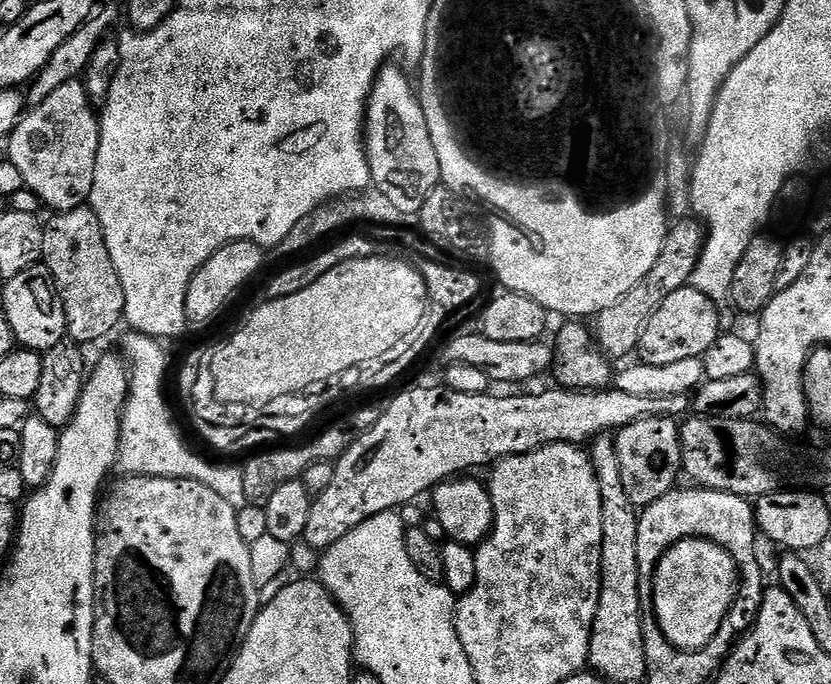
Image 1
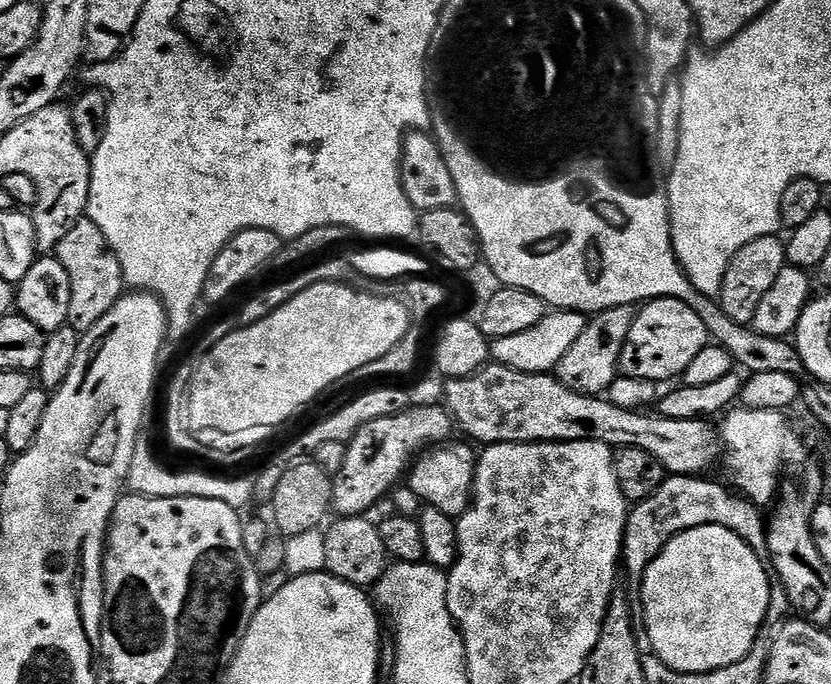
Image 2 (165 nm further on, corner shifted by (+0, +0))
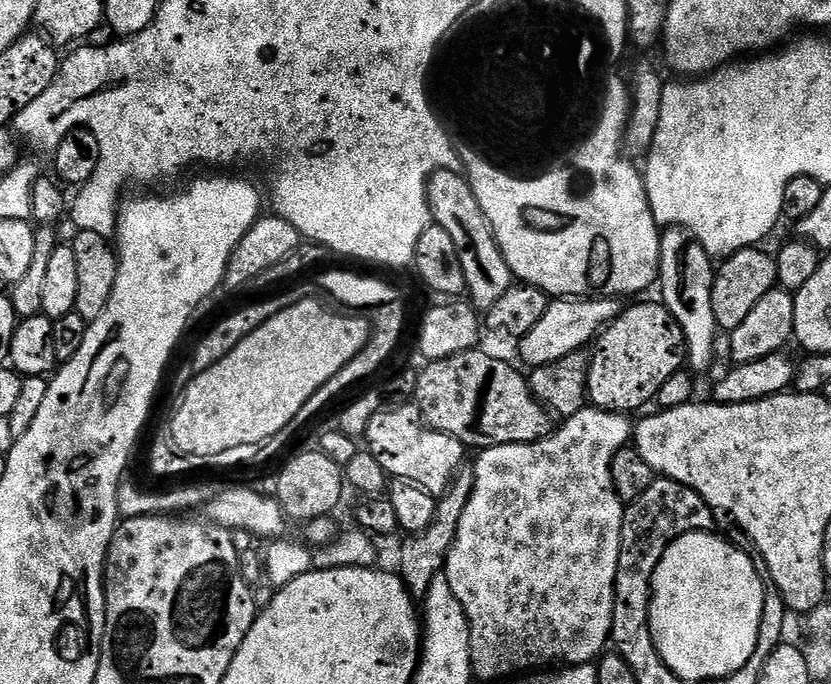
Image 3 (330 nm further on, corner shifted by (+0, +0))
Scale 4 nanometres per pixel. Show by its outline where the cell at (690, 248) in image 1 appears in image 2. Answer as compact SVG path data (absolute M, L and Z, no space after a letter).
M630 304L595 313L589 319L586 330L578 334L578 342L574 342L570 350L566 350L562 362L558 362L554 369L554 375L562 382L562 386L578 394L604 396L620 371L622 346L626 346L626 334L630 334L630 326L634 326L636 314L637 309Z

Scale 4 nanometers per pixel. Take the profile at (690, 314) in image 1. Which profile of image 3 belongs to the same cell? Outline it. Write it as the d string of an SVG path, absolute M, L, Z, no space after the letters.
M655 303L625 307L619 318L599 333L588 361L588 400L595 407L633 414L643 404L651 405L662 382L685 367L682 330L663 303Z

